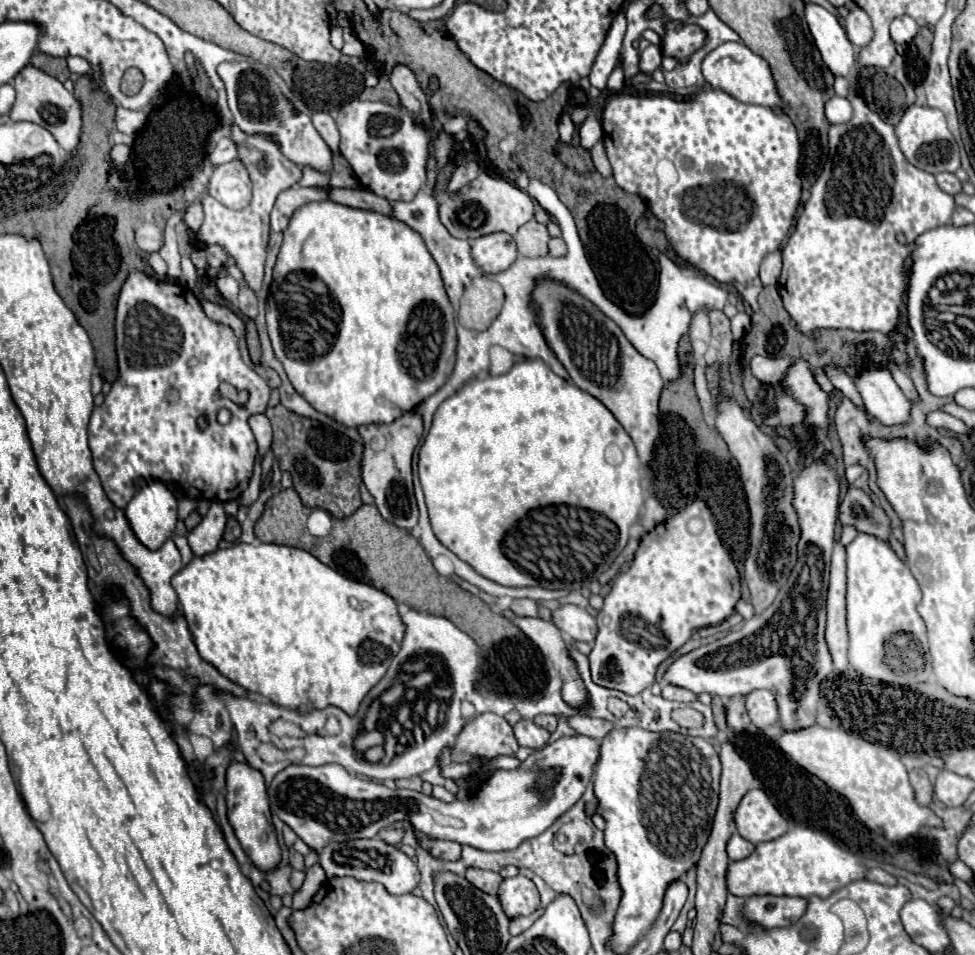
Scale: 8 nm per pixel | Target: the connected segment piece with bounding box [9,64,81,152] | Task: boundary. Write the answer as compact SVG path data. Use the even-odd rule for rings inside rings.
M27 64L15 78L13 78L13 86L17 92L15 104L9 112L11 120L27 120L27 122L35 122L39 126L43 126L45 130L49 130L55 140L67 150L75 150L77 142L79 142L79 134L81 134L81 108L77 104L77 100L73 98L71 92L67 92L63 88L63 84L41 72L39 68L35 68L33 64Z

